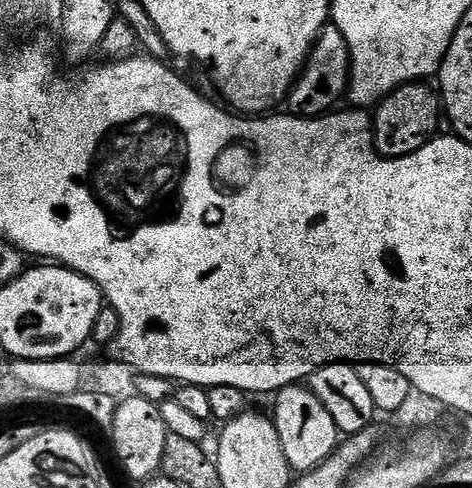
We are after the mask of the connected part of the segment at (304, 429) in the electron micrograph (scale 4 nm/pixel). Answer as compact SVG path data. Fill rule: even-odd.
M293 384L282 388L275 398L274 421L278 440L282 440L282 452L286 452L286 460L296 472L318 468L318 464L325 462L342 441L340 429L334 424L334 416L326 412L322 400L318 400L312 389L304 384Z

